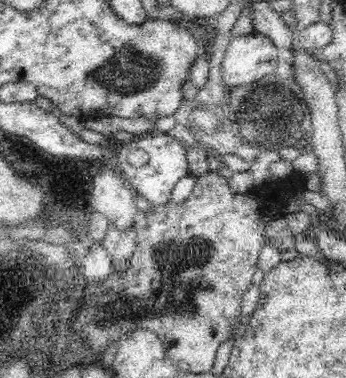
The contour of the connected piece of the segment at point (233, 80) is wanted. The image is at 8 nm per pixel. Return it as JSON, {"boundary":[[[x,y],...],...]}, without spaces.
{"boundary":[[[253,31],[247,35],[231,37],[221,64],[220,74],[223,85],[229,91],[233,87],[241,87],[241,85],[245,85],[246,83],[257,80],[263,81],[266,75],[275,73],[278,63],[279,48],[266,35]]]}

